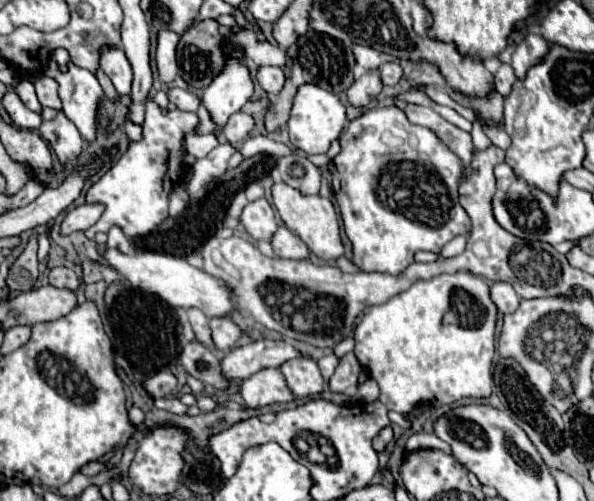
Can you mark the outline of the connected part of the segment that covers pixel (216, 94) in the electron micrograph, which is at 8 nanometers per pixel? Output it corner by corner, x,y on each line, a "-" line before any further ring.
233,25
231,27
231,35
225,35
223,41
221,41
221,51
223,51
223,57
225,57
225,65
221,69
221,73
213,79
213,83
205,89
203,93
203,105
209,109
213,121
223,127
227,117
231,113
237,113
241,111
241,107
251,99
253,95
253,77
251,77
251,69
249,69
249,61
247,61
247,55
245,55
245,47
235,41
235,35
243,31
241,25

